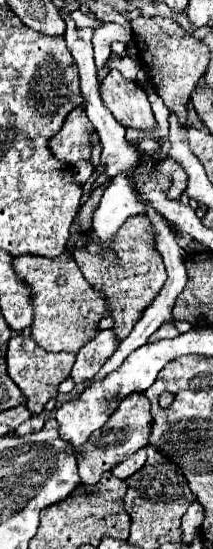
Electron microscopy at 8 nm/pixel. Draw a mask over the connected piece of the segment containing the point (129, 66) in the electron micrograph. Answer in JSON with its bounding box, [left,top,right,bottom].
[97,56,139,80]

